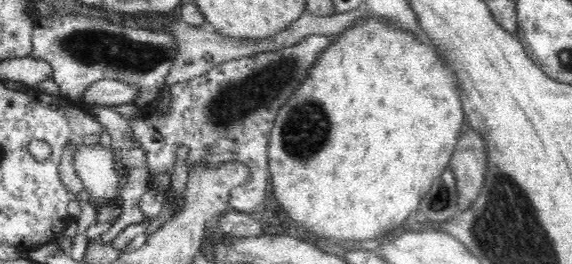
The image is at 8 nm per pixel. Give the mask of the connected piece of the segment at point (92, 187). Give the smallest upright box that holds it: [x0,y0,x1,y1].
[74,141,119,215]

